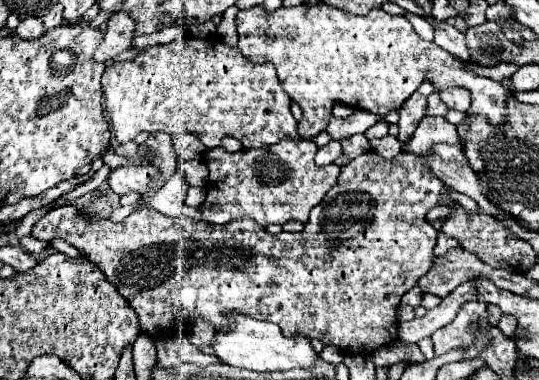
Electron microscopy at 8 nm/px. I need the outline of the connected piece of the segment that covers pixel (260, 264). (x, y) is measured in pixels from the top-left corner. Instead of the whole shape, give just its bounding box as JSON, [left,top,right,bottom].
[32,152,444,354]

